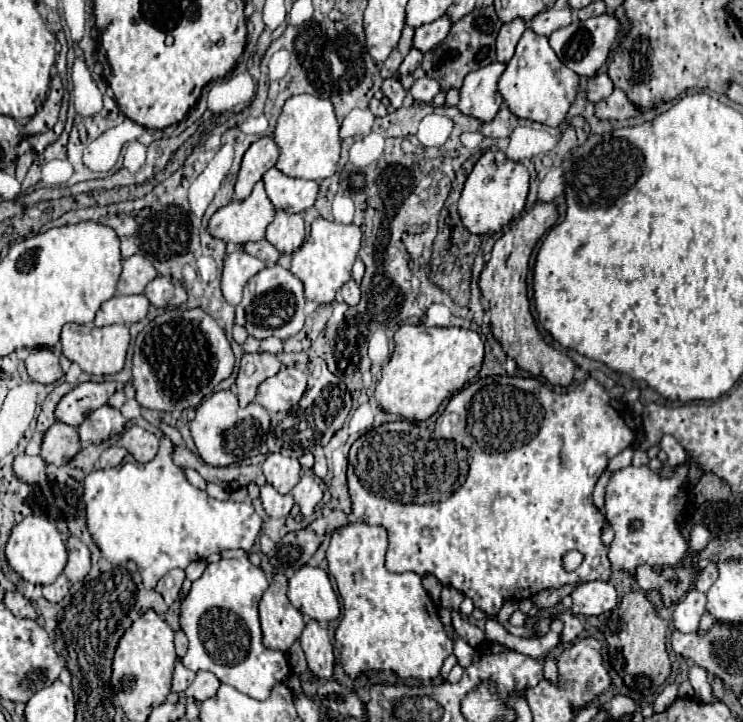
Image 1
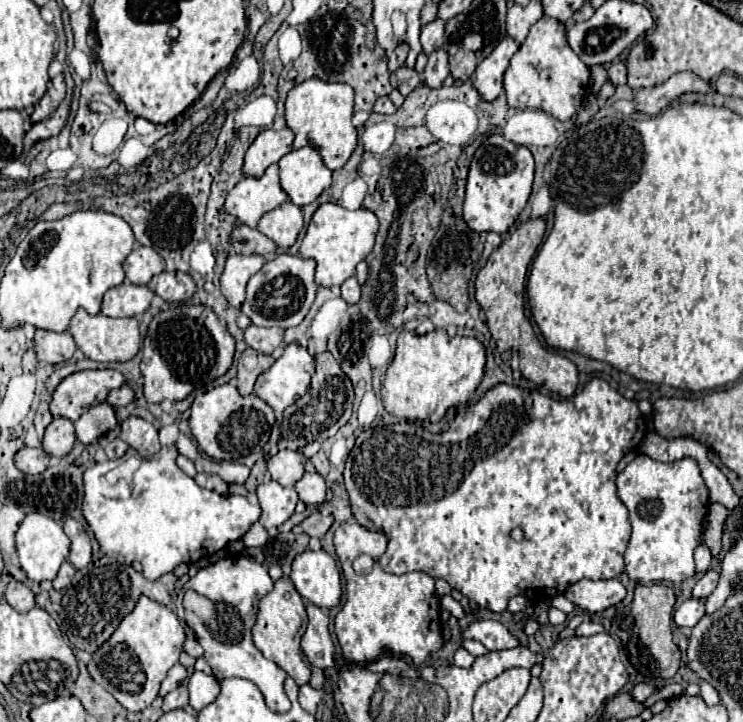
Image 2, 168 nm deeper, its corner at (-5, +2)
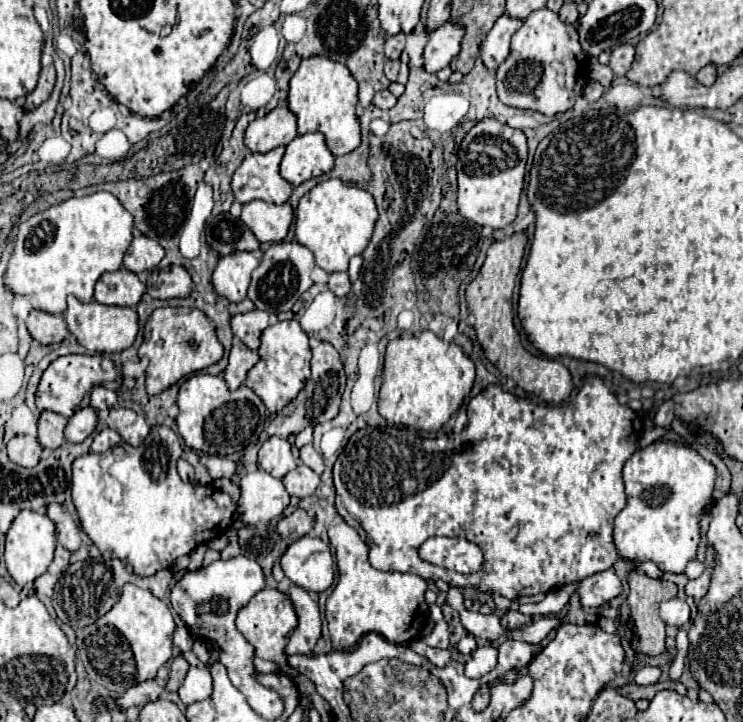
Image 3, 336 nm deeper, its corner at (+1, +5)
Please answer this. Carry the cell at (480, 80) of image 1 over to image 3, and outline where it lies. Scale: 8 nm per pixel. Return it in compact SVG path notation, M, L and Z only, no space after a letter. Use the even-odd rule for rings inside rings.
M503 13L501 19L497 19L497 23L493 25L493 29L485 35L481 43L481 57L491 71L497 71L497 67L507 59L511 37L521 25L521 19L513 19L507 13Z

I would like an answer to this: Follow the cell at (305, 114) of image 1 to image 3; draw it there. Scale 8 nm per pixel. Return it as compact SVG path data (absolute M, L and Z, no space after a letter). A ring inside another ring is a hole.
M313 55L303 59L299 69L291 77L291 89L287 99L289 109L299 119L299 135L321 131L333 155L345 155L357 149L361 143L361 127L355 113L357 91L357 81L343 63L337 63L325 55Z

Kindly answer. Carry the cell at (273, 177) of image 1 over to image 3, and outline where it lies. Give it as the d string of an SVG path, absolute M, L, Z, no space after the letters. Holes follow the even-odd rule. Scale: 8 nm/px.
M315 133L297 135L285 151L285 157L281 161L281 175L293 185L301 185L303 181L311 177L325 175L333 169L335 157L327 149L325 137Z

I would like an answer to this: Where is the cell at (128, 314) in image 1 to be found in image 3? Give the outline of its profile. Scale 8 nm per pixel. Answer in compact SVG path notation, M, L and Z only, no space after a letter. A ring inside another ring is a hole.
M133 271L103 273L95 285L95 301L103 305L135 307L145 293L145 283Z

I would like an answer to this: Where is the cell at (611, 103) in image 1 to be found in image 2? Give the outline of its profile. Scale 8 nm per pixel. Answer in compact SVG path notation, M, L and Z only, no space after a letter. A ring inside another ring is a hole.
M681 72L681 74L673 74L667 82L663 82L661 86L653 86L653 88L639 88L635 90L633 96L633 104L635 110L647 116L655 116L661 110L665 110L675 98L679 98L685 92L711 92L711 84L699 80L695 74L691 72Z

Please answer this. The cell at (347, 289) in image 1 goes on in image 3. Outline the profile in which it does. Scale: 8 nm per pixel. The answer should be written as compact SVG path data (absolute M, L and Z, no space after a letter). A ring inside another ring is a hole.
M331 273L331 275L329 275L329 283L327 283L327 287L329 287L337 297L347 295L349 289L351 289L349 275L347 275L347 273Z

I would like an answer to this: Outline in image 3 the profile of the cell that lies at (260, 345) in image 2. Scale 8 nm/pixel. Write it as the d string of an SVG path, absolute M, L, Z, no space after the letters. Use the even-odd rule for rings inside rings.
M249 311L249 313L237 313L231 317L231 329L233 333L251 349L259 349L259 335L269 325L269 313L267 311Z

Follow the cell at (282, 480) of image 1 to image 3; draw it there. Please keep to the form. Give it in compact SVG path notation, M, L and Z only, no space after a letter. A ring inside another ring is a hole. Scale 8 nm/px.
M269 437L259 449L259 465L269 475L283 479L289 471L293 471L293 467L297 467L291 443L281 437Z

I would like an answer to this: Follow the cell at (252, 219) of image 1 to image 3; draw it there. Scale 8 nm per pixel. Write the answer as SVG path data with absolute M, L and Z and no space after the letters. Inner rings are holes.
M275 147L267 153L249 153L237 167L231 187L239 203L263 199L269 203L285 203L291 197L291 183L279 173L285 147Z

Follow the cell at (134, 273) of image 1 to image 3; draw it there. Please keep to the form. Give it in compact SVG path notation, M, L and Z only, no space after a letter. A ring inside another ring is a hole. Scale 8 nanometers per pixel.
M137 235L125 253L123 267L133 273L143 273L153 269L163 259L163 255L165 255L165 249L155 239Z

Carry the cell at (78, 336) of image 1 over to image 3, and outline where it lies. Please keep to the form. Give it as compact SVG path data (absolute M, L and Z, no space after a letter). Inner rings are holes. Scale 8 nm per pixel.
M73 295L67 299L67 311L65 311L65 321L69 331L77 337L77 341L87 347L91 353L117 353L133 345L139 323L137 323L137 311L133 307L105 307L97 301L81 303Z

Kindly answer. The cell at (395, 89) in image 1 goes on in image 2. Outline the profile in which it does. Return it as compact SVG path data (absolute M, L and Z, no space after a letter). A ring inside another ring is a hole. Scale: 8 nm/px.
M399 68L397 72L391 74L391 86L395 90L399 90L403 96L407 96L411 90L415 90L415 86L421 84L421 76L415 70L409 68Z

